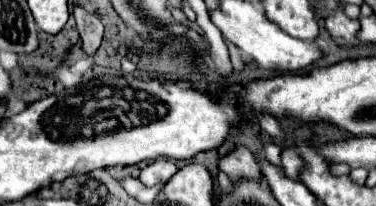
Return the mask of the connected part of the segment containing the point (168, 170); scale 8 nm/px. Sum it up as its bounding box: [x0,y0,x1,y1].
[140,158,178,186]

